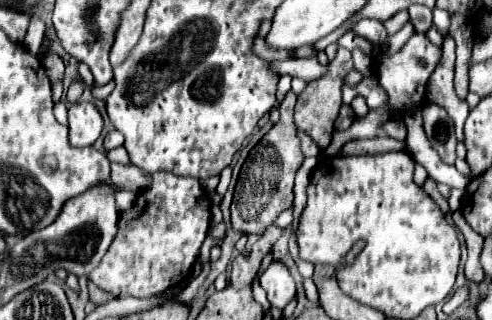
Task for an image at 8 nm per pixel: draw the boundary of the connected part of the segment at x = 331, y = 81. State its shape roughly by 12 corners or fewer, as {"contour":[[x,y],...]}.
{"contour":[[337,50],[327,74],[307,82],[295,104],[297,132],[321,150],[333,136],[341,88],[353,70]]}

